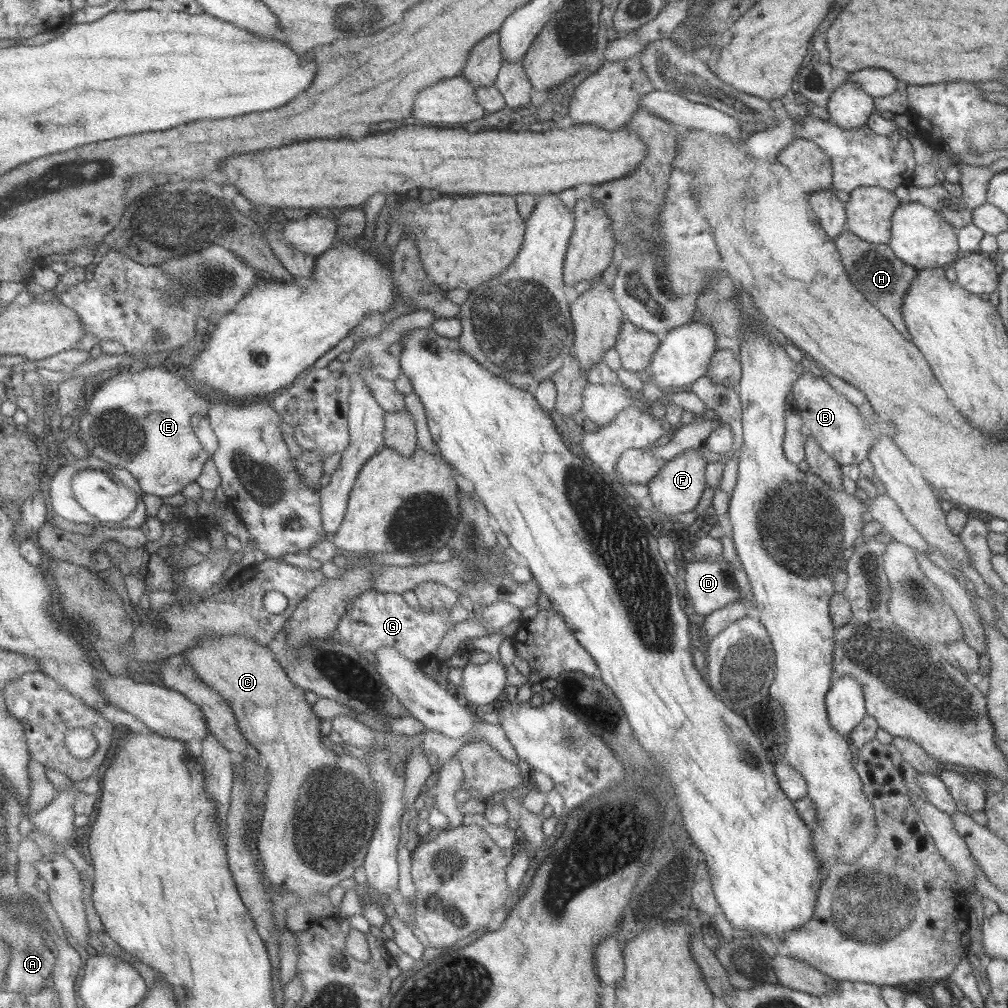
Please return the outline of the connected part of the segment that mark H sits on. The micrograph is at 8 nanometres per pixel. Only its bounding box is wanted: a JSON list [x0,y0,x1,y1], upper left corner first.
[832,230,918,340]

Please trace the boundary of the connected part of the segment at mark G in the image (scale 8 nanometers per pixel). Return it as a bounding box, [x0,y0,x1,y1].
[339,589,454,666]

